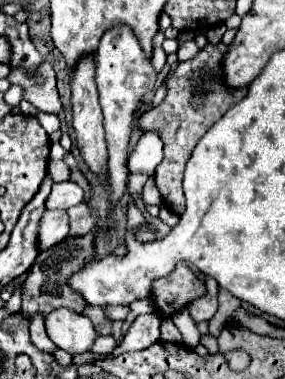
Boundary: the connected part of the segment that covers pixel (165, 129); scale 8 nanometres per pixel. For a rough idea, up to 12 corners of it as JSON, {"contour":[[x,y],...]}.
{"contour":[[206,44],[164,78],[138,118],[160,132],[156,186],[184,212],[182,174],[198,140],[246,88],[224,88],[224,44]]}

